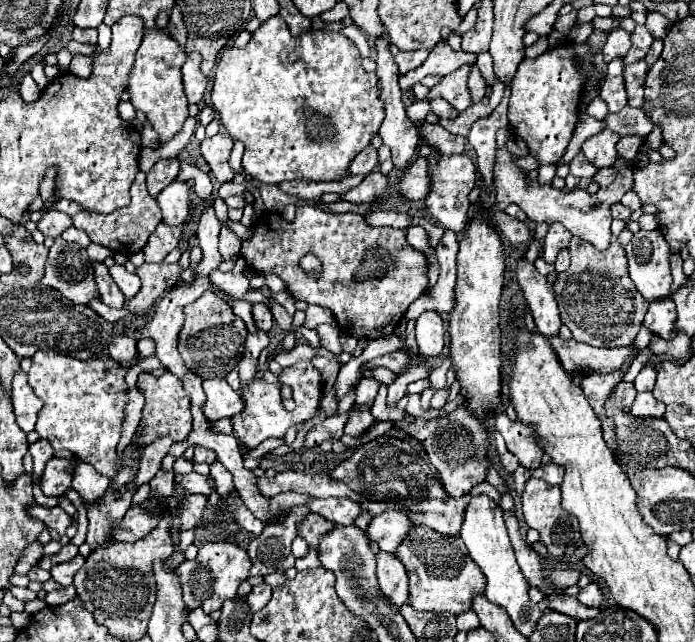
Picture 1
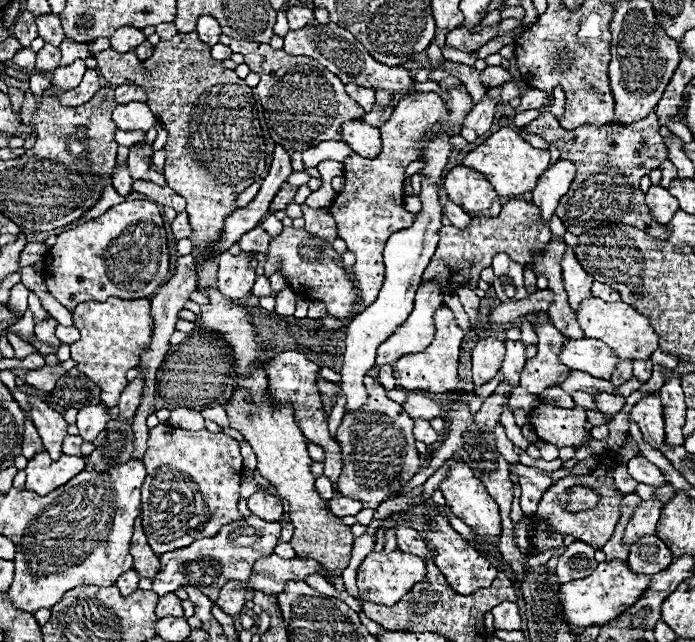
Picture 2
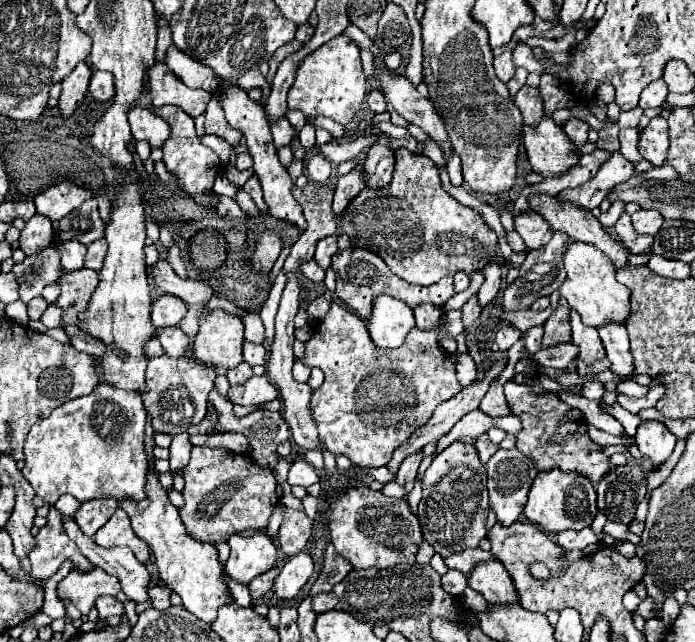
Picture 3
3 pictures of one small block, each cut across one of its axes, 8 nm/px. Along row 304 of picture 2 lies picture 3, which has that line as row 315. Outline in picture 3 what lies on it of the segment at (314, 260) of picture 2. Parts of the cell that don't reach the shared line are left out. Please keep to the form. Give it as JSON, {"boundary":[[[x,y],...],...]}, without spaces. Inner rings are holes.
{"boundary":[[[332,302],[330,312],[312,326],[314,334],[304,344],[304,356],[300,358],[302,364],[310,368],[320,368],[324,372],[324,382],[318,390],[314,390],[310,400],[312,418],[316,422],[318,434],[322,444],[334,456],[346,456],[352,464],[362,468],[380,468],[386,466],[392,458],[392,452],[404,444],[410,434],[430,420],[434,408],[444,400],[456,396],[462,386],[456,380],[454,362],[450,356],[438,346],[440,330],[444,328],[444,316],[440,318],[438,328],[434,330],[420,330],[412,328],[406,336],[406,342],[394,350],[382,350],[374,346],[366,332],[366,324],[354,316],[348,308]]]}

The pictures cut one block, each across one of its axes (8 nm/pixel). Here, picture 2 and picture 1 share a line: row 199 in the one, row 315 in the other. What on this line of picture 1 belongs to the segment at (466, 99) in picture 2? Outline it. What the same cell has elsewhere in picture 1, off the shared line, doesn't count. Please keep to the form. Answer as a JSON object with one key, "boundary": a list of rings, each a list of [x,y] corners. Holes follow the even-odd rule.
{"boundary":[[[424,312],[416,320],[416,342],[422,356],[440,356],[444,348],[444,322],[438,312]]]}

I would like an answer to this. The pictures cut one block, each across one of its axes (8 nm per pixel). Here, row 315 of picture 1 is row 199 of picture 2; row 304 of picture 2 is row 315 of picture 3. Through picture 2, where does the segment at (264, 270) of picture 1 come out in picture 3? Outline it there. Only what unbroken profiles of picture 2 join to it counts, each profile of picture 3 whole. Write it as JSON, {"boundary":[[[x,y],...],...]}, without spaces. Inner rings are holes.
{"boundary":[[[350,248],[350,250],[338,250],[332,256],[332,268],[336,272],[336,296],[362,320],[368,320],[370,316],[370,300],[380,294],[388,294],[392,298],[398,298],[406,302],[410,308],[418,304],[434,304],[434,306],[444,306],[444,302],[454,294],[452,288],[452,278],[442,278],[436,284],[430,286],[418,286],[402,280],[400,276],[394,276],[386,264],[382,264],[382,258],[376,256],[374,252],[362,250],[362,248]]]}

